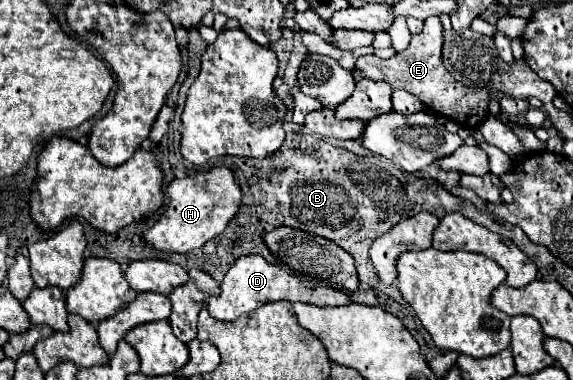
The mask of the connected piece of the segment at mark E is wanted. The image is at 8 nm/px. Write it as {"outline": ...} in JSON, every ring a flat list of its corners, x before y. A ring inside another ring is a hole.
{"outline":[[429,17,425,21,425,27,421,33,413,35,409,47,405,51,399,51,395,57,383,61,377,55,363,55,355,63,355,71,359,71,363,77,373,81,385,81,393,89,405,89,413,95,417,95,427,109,431,109,437,115,445,115,459,125,473,129,477,127,489,113,489,89,471,89,455,79,445,71,443,59,443,25,439,17]]}

